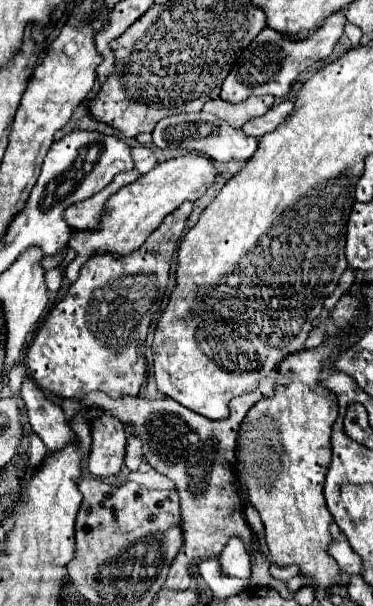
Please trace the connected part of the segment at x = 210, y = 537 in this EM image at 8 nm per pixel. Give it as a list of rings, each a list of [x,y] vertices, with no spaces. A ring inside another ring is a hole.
[[[267,376],[259,382],[255,392],[239,396],[231,402],[229,418],[225,420],[209,420],[201,414],[193,414],[171,398],[147,400],[147,398],[123,398],[111,400],[109,396],[97,392],[87,394],[81,404],[101,408],[103,412],[113,414],[121,422],[133,424],[133,436],[143,440],[143,456],[145,460],[161,474],[169,476],[177,484],[177,492],[181,498],[183,512],[183,538],[185,546],[181,554],[175,558],[169,576],[165,580],[167,590],[187,590],[189,580],[185,580],[187,568],[205,558],[215,558],[225,548],[231,536],[241,536],[245,546],[251,546],[251,532],[243,520],[243,502],[235,490],[237,480],[237,458],[235,458],[235,442],[237,430],[251,410],[251,406],[261,398],[259,394],[275,394],[277,386],[287,386],[291,382],[289,376]]]

